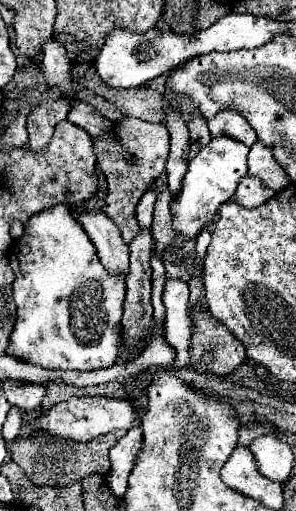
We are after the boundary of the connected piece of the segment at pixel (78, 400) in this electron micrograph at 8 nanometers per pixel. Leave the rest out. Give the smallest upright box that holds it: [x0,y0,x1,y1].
[29,395,135,441]

